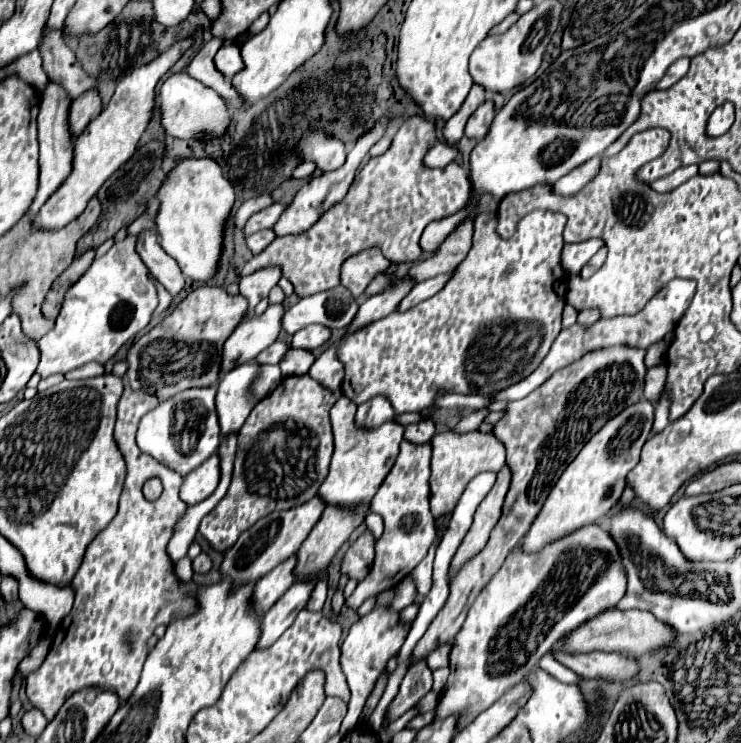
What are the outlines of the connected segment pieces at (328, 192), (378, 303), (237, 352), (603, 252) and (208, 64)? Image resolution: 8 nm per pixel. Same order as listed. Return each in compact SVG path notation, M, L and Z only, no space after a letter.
M383 118L383 122L379 122L379 126L375 126L375 130L369 130L367 134L363 134L363 138L359 138L359 142L355 144L355 148L347 154L347 162L345 162L339 170L327 172L327 174L321 174L321 176L315 176L315 178L311 178L307 184L303 184L303 188L301 188L301 190L297 192L297 196L293 198L293 204L289 204L289 208L283 212L283 218L279 218L279 222L273 226L273 230L275 230L277 236L301 234L301 232L309 230L309 228L319 220L319 216L321 216L325 210L329 210L333 204L337 204L337 202L347 194L347 190L349 190L349 186L351 186L351 182L353 182L353 178L355 178L355 172L357 172L361 160L367 156L369 148L383 136L385 126L387 126L389 120L391 120L391 118Z
M407 276L407 278L403 278L397 286L393 286L391 290L387 290L387 292L383 292L383 294L379 294L379 296L367 298L367 300L361 304L359 314L355 316L355 322L351 322L351 326L347 328L345 334L353 334L353 332L365 328L367 324L371 324L371 322L375 322L375 320L381 320L381 318L385 318L387 314L395 312L397 306L399 306L399 302L403 300L403 296L407 296L407 290L411 290L413 284L415 284L415 282Z
M271 304L261 316L245 318L223 346L223 372L233 370L241 362L255 360L259 352L269 348L281 332L283 314L283 304Z
M601 248L585 266L583 266L583 270L581 270L581 278L583 280L587 280L587 278L591 278L601 266L603 266L603 262L605 262L605 258L607 258L607 248Z
M211 38L199 52L197 56L191 60L189 64L189 76L195 78L195 80L201 80L205 86L213 88L221 98L229 100L229 102L235 102L237 106L243 106L243 100L239 96L239 92L231 86L231 82L215 68L213 64L213 56L215 52L223 46L223 38Z

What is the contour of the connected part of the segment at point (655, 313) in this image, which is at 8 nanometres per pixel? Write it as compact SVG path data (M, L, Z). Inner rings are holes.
M675 278L671 280L663 290L659 290L651 302L647 302L647 306L637 312L635 316L617 316L617 318L599 318L591 328L583 328L579 324L573 324L571 328L563 330L559 334L559 338L555 340L551 352L547 354L547 358L539 364L539 368L529 374L523 382L509 386L509 390L501 390L499 394L495 394L497 400L521 400L527 394L531 394L539 384L543 384L553 372L569 366L571 362L579 360L583 354L595 350L595 348L607 348L607 346L617 346L617 344L629 344L629 346L639 346L639 348L649 348L651 344L663 340L667 334L671 334L677 326L677 322L683 318L683 314L687 312L691 300L695 296L695 282L693 280L683 280L683 278Z

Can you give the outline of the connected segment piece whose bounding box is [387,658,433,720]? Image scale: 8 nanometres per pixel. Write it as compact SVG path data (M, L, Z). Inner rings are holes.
M425 658L415 660L401 682L399 694L395 696L395 700L391 702L387 710L387 718L395 720L403 716L407 710L411 710L413 706L417 706L417 702L431 690L431 686L433 686L433 678L431 678L431 670L427 668Z

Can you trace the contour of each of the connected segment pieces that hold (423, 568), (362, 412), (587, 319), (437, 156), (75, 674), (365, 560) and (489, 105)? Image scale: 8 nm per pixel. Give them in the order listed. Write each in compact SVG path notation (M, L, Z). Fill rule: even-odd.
M439 538L433 542L429 554L425 556L425 560L411 572L410 576L415 580L415 586L417 586L417 592L421 596L425 596L429 590L431 590L431 572L433 572L433 556L435 556L435 548L439 544Z
M375 396L357 408L357 426L375 428L375 426L381 426L383 422L393 420L393 418L395 418L393 406L383 396Z
M587 309L579 312L577 323L585 327L591 326L598 318L600 313L595 309Z
M435 142L435 144L429 148L427 156L423 158L423 164L425 164L427 168L443 168L443 166L447 166L449 162L453 162L455 156L457 156L457 150L447 150L447 146L443 146L443 142Z
M125 384L123 396L121 396L119 408L117 408L117 422L115 422L115 434L113 434L115 442L119 446L119 452L123 454L123 460L127 464L127 476L125 476L123 492L119 498L119 510L117 510L115 518L111 520L111 524L89 544L89 548L85 552L85 560L71 582L71 588L75 590L75 606L61 623L62 634L56 634L53 646L51 646L45 662L41 664L41 668L31 672L25 678L29 702L35 708L39 708L49 722L55 718L55 714L59 712L59 708L63 706L63 702L69 696L73 696L75 692L89 688L89 686L95 686L101 690L111 690L119 696L121 702L125 702L139 682L139 674L141 674L143 662L149 652L147 640L153 636L153 630L159 624L169 624L171 618L175 618L175 616L187 616L195 610L193 590L197 590L197 586L179 584L175 570L173 570L173 562L169 560L169 556L165 552L165 546L173 534L173 528L187 508L185 502L179 500L179 486L181 486L183 478L177 472L167 470L165 466L155 462L149 454L143 454L139 450L139 446L135 444L135 430L139 426L139 418L143 414L147 414L147 410L153 410L157 404L159 404L159 400L153 394L147 394L141 390L131 390L131 386ZM151 478L159 478L163 484L163 494L155 502L147 502L141 492L143 484ZM127 634L133 636L131 648L127 648L127 644L125 644Z
M365 530L357 542L347 550L345 558L343 558L343 566L341 566L341 572L349 574L351 578L357 578L357 580L363 580L369 572L369 566L373 562L373 556L375 556L375 550L373 550L375 542L373 542L373 536L369 530Z
M483 102L469 118L467 126L465 126L465 136L467 138L475 138L475 140L483 140L489 132L489 126L495 118L495 108L493 102Z

